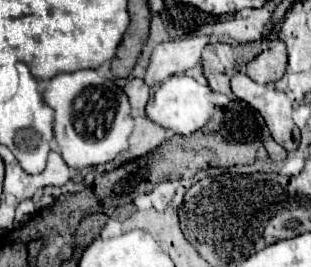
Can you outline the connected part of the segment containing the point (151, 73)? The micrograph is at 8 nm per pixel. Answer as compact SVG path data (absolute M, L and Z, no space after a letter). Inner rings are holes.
M195 34L186 35L180 41L160 43L150 57L150 65L146 69L144 81L152 89L154 85L162 83L168 75L184 73L192 69L200 61L200 53L204 45L210 43L209 36Z

